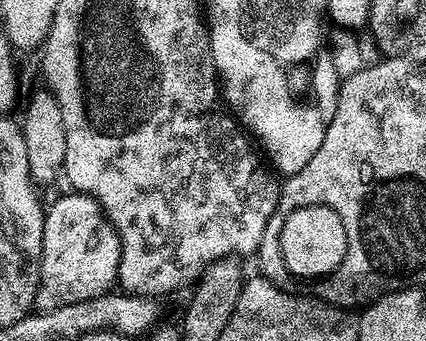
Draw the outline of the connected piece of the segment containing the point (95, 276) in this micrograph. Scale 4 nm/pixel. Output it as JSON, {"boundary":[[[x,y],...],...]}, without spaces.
{"boundary":[[[75,190],[60,196],[44,213],[40,285],[36,308],[61,308],[113,291],[120,275],[120,235],[108,220],[100,203]]]}

